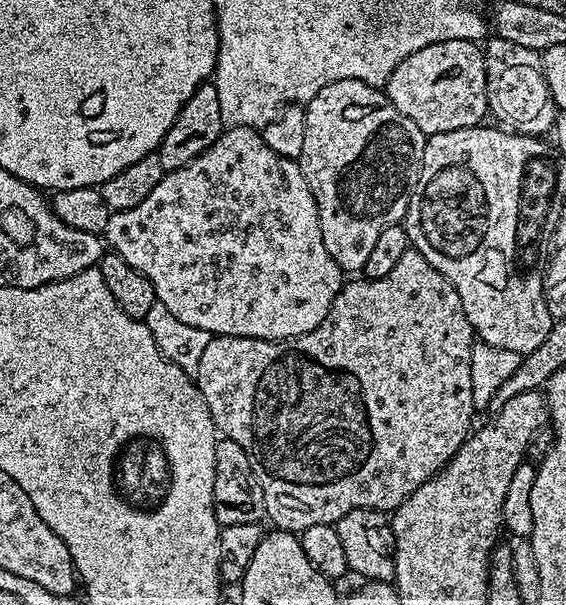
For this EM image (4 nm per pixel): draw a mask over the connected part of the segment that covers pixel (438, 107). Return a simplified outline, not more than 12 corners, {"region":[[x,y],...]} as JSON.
{"region":[[449,39],[393,67],[385,92],[424,135],[484,124],[483,49]]}

